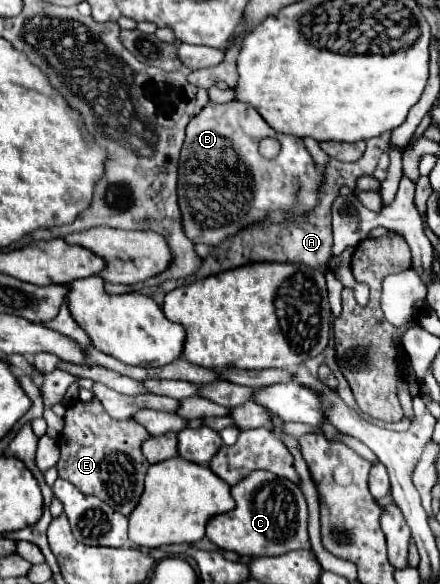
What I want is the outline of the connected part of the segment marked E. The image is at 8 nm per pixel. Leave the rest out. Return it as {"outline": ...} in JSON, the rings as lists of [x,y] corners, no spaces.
{"outline":[[[92,398],[90,402],[78,400],[66,406],[64,430],[58,438],[60,446],[60,460],[56,464],[58,476],[72,482],[76,488],[82,490],[82,494],[94,494],[110,502],[114,510],[128,516],[138,504],[138,498],[144,490],[144,476],[150,464],[142,456],[140,444],[148,436],[150,436],[148,430],[132,418],[128,420],[110,418],[104,406],[98,402],[98,398]]]}

